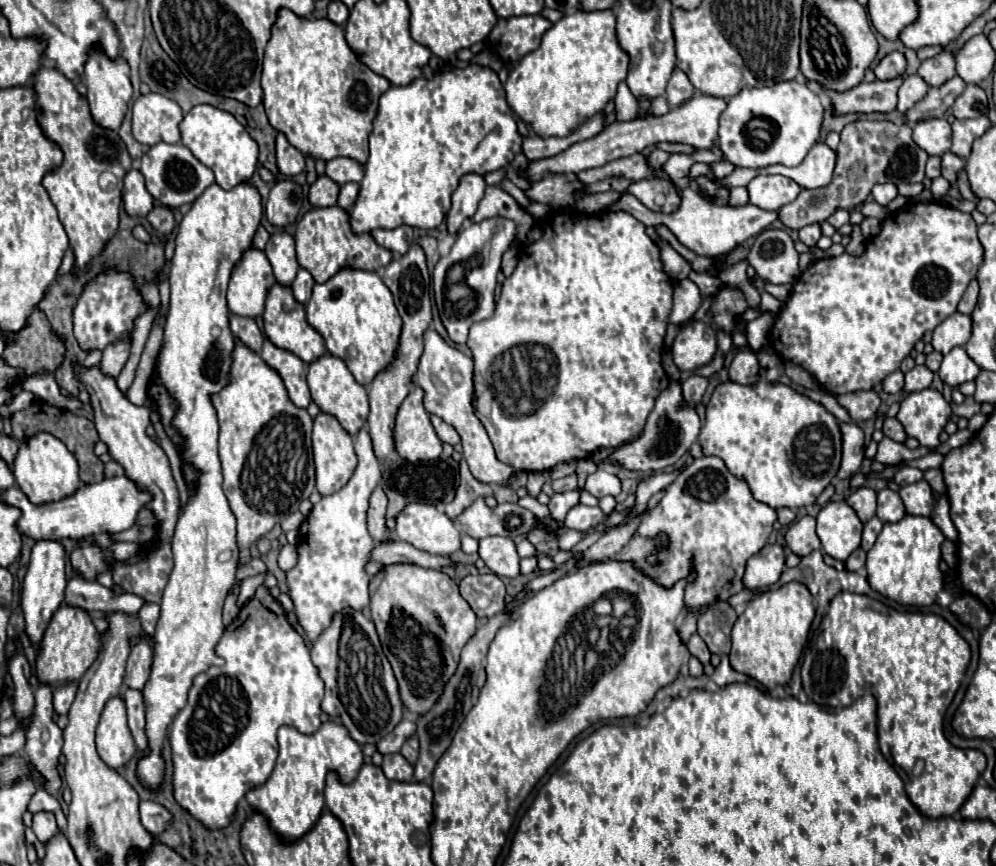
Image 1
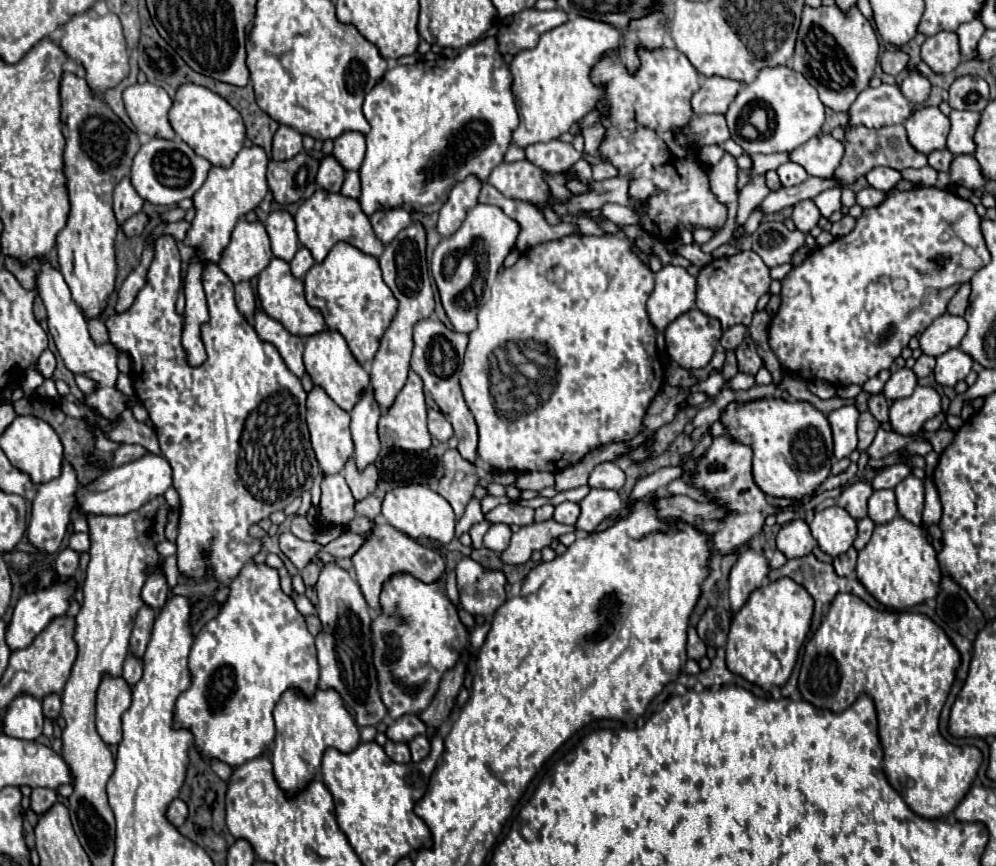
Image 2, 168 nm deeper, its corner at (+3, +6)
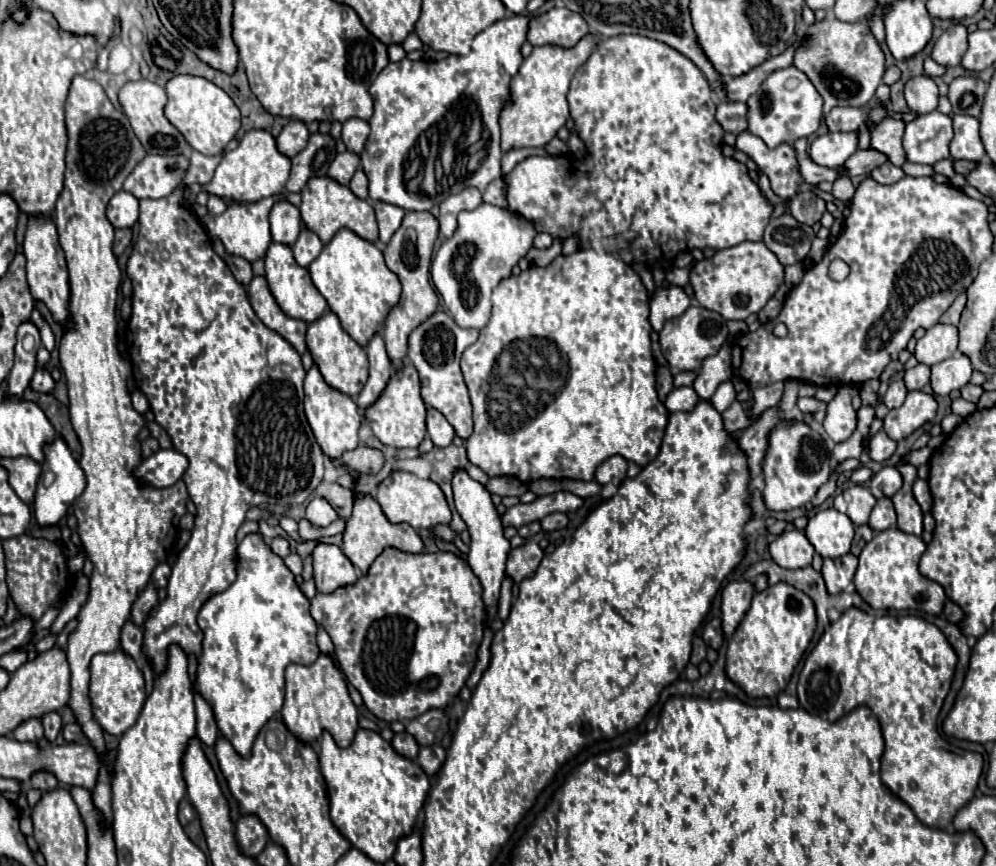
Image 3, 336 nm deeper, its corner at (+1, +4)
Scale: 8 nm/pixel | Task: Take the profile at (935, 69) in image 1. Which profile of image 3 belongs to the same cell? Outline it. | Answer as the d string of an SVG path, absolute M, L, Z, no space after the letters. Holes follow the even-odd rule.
M957 23L951 25L933 45L931 59L943 67L957 67L967 51L967 29Z

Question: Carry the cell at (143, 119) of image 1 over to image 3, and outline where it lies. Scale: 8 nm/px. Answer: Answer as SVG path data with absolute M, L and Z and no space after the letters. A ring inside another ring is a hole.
M147 79L125 83L125 87L119 91L119 103L121 103L127 119L131 121L131 127L135 129L135 133L137 133L137 137L143 143L147 153L179 155L179 153L185 153L189 149L183 135L163 115L163 107L167 105L167 93L157 83L151 83Z

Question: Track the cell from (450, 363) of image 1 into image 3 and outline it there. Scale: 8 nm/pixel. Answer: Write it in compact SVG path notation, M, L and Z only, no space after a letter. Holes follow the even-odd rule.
M437 311L427 321L423 321L415 331L409 335L409 361L415 365L421 377L421 397L427 407L433 407L445 415L445 419L455 429L457 437L467 441L473 433L473 415L469 393L461 375L459 359L463 351L475 343L479 331L459 327L447 313Z

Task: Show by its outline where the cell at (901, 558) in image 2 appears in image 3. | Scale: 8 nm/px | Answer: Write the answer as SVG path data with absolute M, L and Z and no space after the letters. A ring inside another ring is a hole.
M885 529L875 533L875 537L859 555L859 567L853 579L857 593L873 609L913 609L929 615L939 615L943 611L947 595L937 581L931 581L919 573L919 559L925 549L927 545L921 537L903 533L901 529Z

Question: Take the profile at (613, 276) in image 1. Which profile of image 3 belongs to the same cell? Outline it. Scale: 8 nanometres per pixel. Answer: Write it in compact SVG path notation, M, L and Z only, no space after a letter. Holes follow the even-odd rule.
M581 249L581 251L575 251L571 255L557 255L547 269L539 269L537 265L531 265L527 271L521 271L519 275L511 275L507 279L503 279L495 291L493 291L493 309L491 309L491 319L489 323L481 329L479 333L479 339L469 345L461 357L461 371L463 371L463 377L465 377L465 385L469 389L469 397L471 397L471 403L473 403L473 421L475 421L475 431L473 435L467 439L467 457L473 465L477 465L479 469L483 469L489 477L499 477L499 475L511 475L511 477L517 477L521 479L523 483L529 483L529 481L537 481L537 479L581 479L581 481L593 481L595 477L595 469L607 461L609 457L613 455L621 455L623 459L627 461L633 461L637 467L645 467L649 465L659 449L661 449L661 441L663 441L663 435L665 435L665 427L667 427L667 421L669 421L669 411L665 409L665 405L659 401L657 397L657 389L655 389L655 361L653 361L653 353L651 353L651 325L647 321L649 317L649 295L647 295L647 289L645 285L641 283L641 277L619 257L619 255L613 255L613 253L605 253L605 251L589 251L589 249Z

